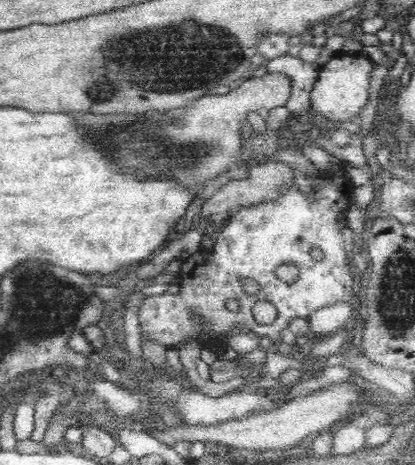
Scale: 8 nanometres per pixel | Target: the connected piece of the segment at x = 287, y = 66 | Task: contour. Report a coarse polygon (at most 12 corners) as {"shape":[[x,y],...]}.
{"shape":[[291,46],[267,59],[269,74],[291,81],[285,107],[303,110],[320,71],[318,63],[301,60]]}

